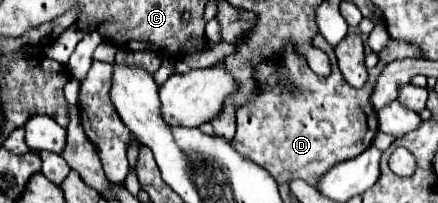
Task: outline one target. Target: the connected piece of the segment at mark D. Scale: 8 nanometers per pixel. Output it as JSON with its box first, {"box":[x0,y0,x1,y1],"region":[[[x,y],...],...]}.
{"box":[232,35,420,187],"region":[[[316,35],[312,39],[312,45],[322,49],[330,57],[332,73],[326,79],[318,77],[308,67],[306,57],[300,55],[292,43],[286,43],[278,57],[266,59],[264,63],[256,65],[254,69],[254,81],[258,87],[256,99],[236,107],[238,123],[232,145],[244,157],[264,167],[276,179],[276,183],[284,183],[290,179],[304,179],[306,183],[316,187],[318,179],[324,173],[328,173],[336,163],[354,159],[362,151],[366,151],[378,133],[376,111],[372,109],[370,103],[370,95],[378,73],[388,65],[388,61],[404,57],[420,57],[420,51],[416,47],[390,39],[390,45],[382,51],[378,67],[370,69],[366,85],[362,89],[354,89],[340,75],[334,51],[328,43],[324,43],[324,37]]]}

